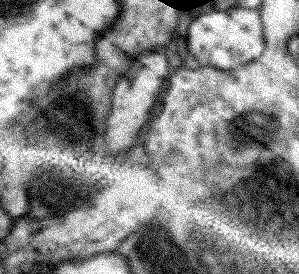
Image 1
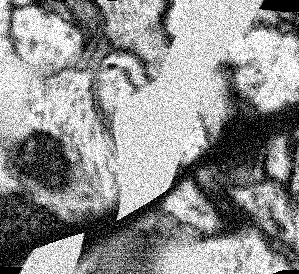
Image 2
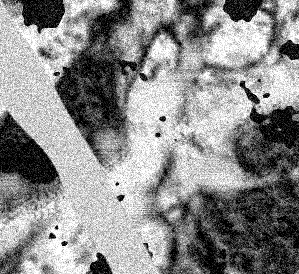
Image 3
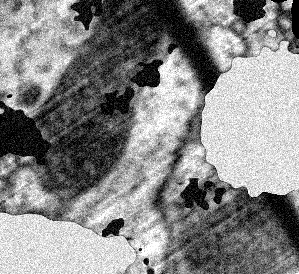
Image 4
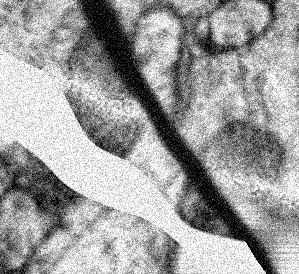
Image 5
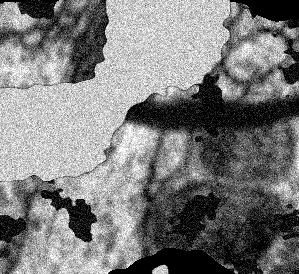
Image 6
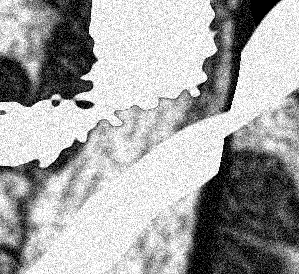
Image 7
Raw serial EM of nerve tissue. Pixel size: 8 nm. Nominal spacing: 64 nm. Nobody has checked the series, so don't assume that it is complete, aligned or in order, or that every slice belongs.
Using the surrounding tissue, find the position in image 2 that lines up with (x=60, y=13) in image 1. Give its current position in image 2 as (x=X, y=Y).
(x=266, y=52)

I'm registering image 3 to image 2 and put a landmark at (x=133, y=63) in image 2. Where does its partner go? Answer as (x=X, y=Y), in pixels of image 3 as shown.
(x=150, y=56)

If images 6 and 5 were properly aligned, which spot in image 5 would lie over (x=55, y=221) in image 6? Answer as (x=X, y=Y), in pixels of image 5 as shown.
(x=68, y=247)

